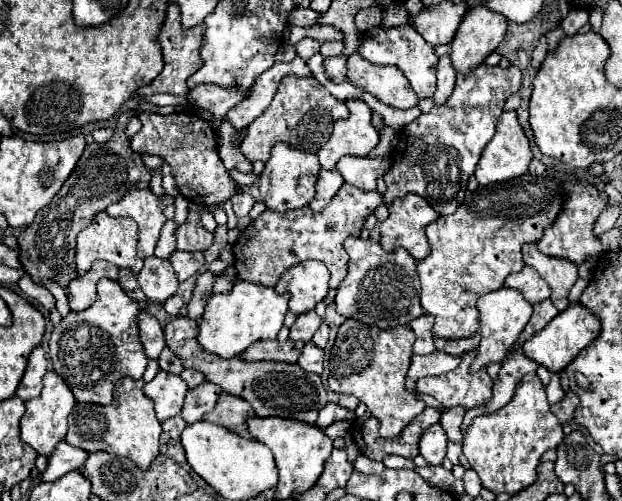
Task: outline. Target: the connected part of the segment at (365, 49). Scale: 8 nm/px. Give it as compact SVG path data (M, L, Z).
M374 27L362 35L362 45L360 45L358 53L372 63L400 67L400 71L408 77L408 81L410 81L412 89L418 93L418 97L430 97L436 91L438 57L434 55L434 47L426 45L424 39L410 27L392 27L392 29Z

